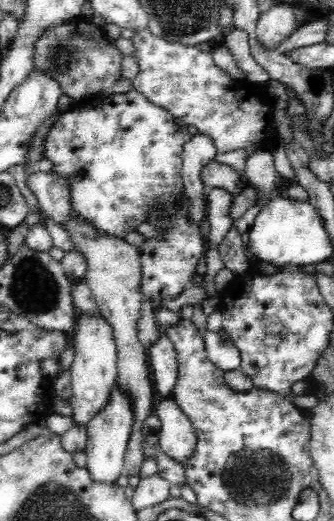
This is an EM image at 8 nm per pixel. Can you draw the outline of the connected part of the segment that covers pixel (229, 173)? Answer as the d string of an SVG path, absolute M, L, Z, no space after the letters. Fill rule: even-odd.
M215 160L209 162L209 165L201 170L201 176L203 176L203 182L207 190L210 188L221 188L232 197L241 195L245 187L253 188L247 177L240 175L233 167L222 165Z

